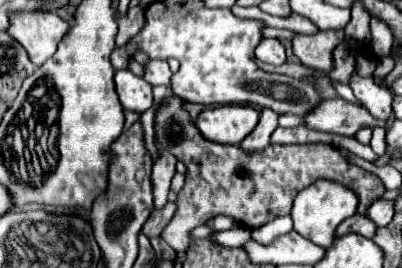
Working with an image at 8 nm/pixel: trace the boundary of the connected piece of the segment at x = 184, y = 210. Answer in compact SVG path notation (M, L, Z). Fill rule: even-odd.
M168 95L156 109L154 131L160 147L186 165L186 183L176 199L178 209L162 231L162 239L174 251L182 251L182 237L216 215L230 215L250 229L258 229L280 215L290 215L296 193L318 179L334 179L350 187L360 197L358 213L366 213L366 207L384 193L384 185L374 173L350 165L332 145L268 145L264 151L246 155L236 145L212 143L196 129L178 95Z

